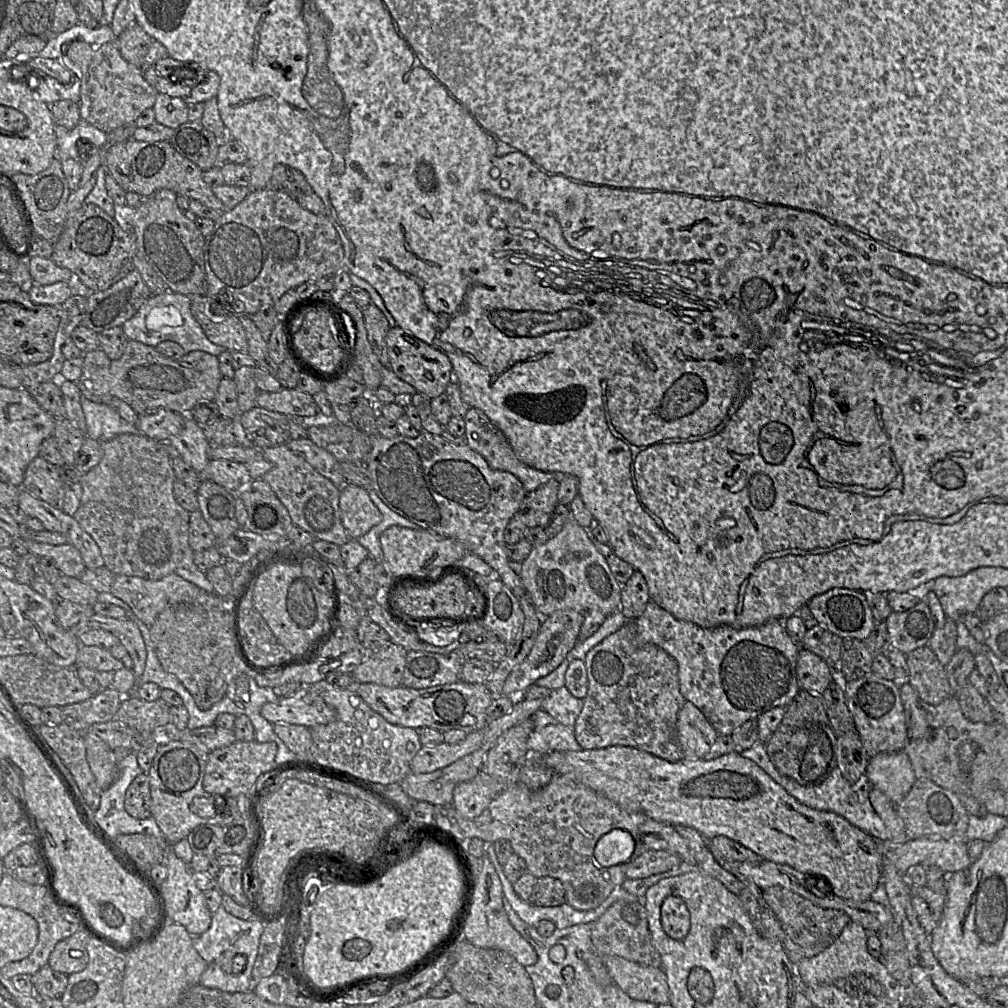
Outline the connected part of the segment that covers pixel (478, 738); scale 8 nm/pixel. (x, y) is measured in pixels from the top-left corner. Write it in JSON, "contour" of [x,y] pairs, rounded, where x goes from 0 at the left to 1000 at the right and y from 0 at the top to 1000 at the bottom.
{"contour":[[[480,723],[465,727],[457,737],[419,740],[407,757],[407,767],[420,768],[440,762],[474,743],[479,732]]]}

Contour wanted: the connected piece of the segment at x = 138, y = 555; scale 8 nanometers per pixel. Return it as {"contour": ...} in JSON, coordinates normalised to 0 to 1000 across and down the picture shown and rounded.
{"contour":[[[120,431],[101,438],[98,460],[81,471],[81,493],[73,514],[99,544],[103,562],[114,570],[157,575],[174,565],[188,543],[188,509],[173,493],[173,444],[143,431]]]}

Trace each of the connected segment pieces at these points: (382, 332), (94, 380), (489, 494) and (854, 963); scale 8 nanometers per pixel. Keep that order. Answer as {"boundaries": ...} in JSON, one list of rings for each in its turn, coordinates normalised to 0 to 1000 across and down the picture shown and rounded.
{"boundaries":[[[[370,301],[360,306],[360,314],[364,336],[371,351],[382,365],[386,365],[383,332],[388,324],[384,315]]],[[[132,337],[126,338],[122,352],[116,357],[109,356],[99,345],[83,350],[81,355],[81,371],[75,380],[81,394],[93,400],[106,402],[110,402],[111,396],[119,396],[137,412],[150,411],[159,406],[168,406],[181,412],[188,412],[196,400],[212,397],[221,374],[215,353],[202,348],[190,348],[178,356],[170,356],[160,351],[154,344]]],[[[422,427],[412,434],[402,434],[394,432],[391,435],[385,436],[379,433],[367,433],[368,436],[368,447],[361,454],[361,461],[365,467],[365,472],[368,478],[368,484],[373,488],[375,493],[381,498],[381,500],[390,508],[396,512],[408,517],[416,524],[424,526],[432,531],[449,535],[457,539],[464,547],[464,549],[470,550],[479,555],[483,560],[487,562],[495,570],[495,575],[515,594],[523,589],[520,579],[514,571],[505,562],[506,555],[503,551],[504,540],[500,536],[500,527],[506,518],[507,514],[514,508],[517,499],[522,491],[522,487],[517,477],[508,469],[498,466],[492,466],[487,464],[482,456],[474,449],[470,448],[464,441],[452,441],[440,436],[438,432],[429,431]]],[[[842,914],[827,935],[813,946],[799,950],[789,956],[790,965],[796,978],[830,975],[847,964],[856,964],[860,968],[868,970],[875,976],[878,989],[884,994],[892,994],[896,986],[896,978],[884,968],[879,959],[865,949],[860,942],[861,924],[853,917]]]]}

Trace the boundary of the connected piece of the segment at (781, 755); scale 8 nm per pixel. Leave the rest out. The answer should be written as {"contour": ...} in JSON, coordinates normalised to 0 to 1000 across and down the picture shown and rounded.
{"contour":[[[793,685],[759,740],[769,762],[792,778],[810,780],[819,774],[830,761],[830,731],[822,716],[815,690]]]}

